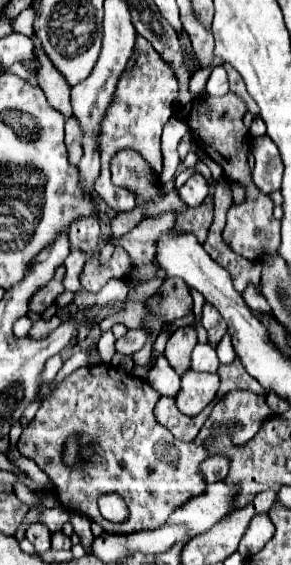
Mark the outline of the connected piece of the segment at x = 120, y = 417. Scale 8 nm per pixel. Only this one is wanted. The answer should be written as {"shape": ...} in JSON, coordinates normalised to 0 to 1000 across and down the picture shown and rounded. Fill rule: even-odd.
{"shape":[[[378,644],[282,648],[220,669],[192,690],[144,683],[137,694],[151,697],[144,719],[76,765],[62,796],[89,811],[117,814],[172,846],[227,903],[296,910],[316,924],[344,927],[364,945],[495,935],[495,917],[584,913],[656,880],[704,871],[687,821],[715,811],[701,786],[735,758],[784,758],[801,786],[825,789],[887,768],[914,740],[942,736],[900,697],[811,690],[804,697],[770,701],[756,719],[735,719],[735,729],[701,747],[667,782],[619,782],[598,779],[591,765],[570,761],[529,736],[529,719],[550,708],[550,697],[522,690],[502,673],[399,655]],[[254,768],[275,784],[275,804],[289,807],[289,821],[275,828],[227,825],[213,814],[220,789]],[[378,871],[412,874],[440,888],[440,924],[357,931],[364,924],[330,917],[337,881]]]}

